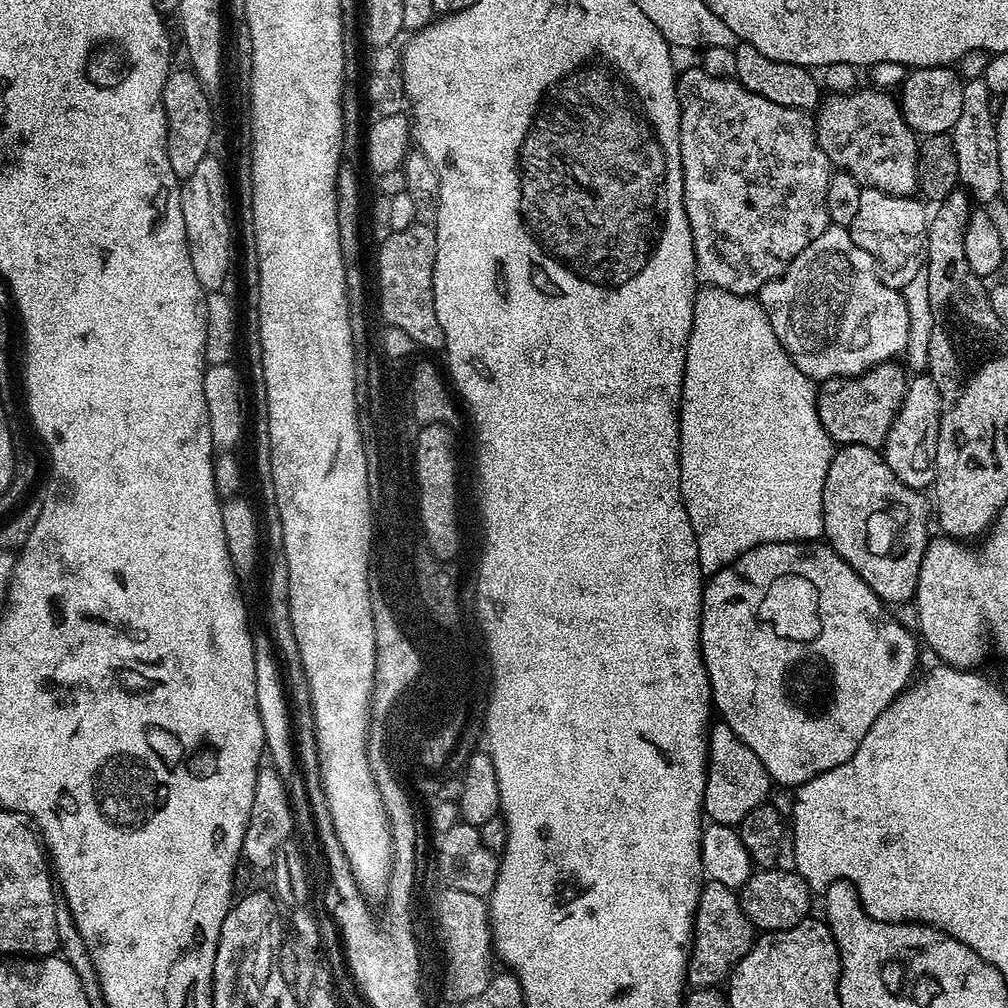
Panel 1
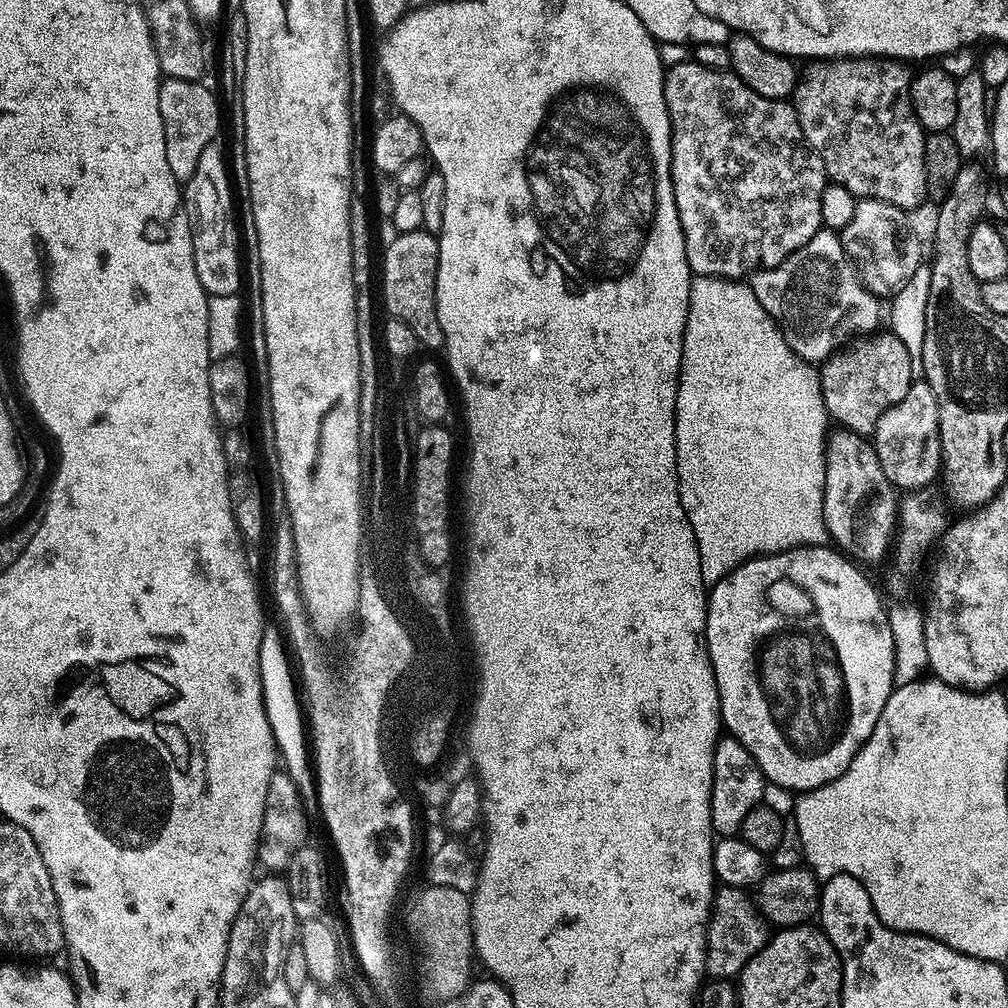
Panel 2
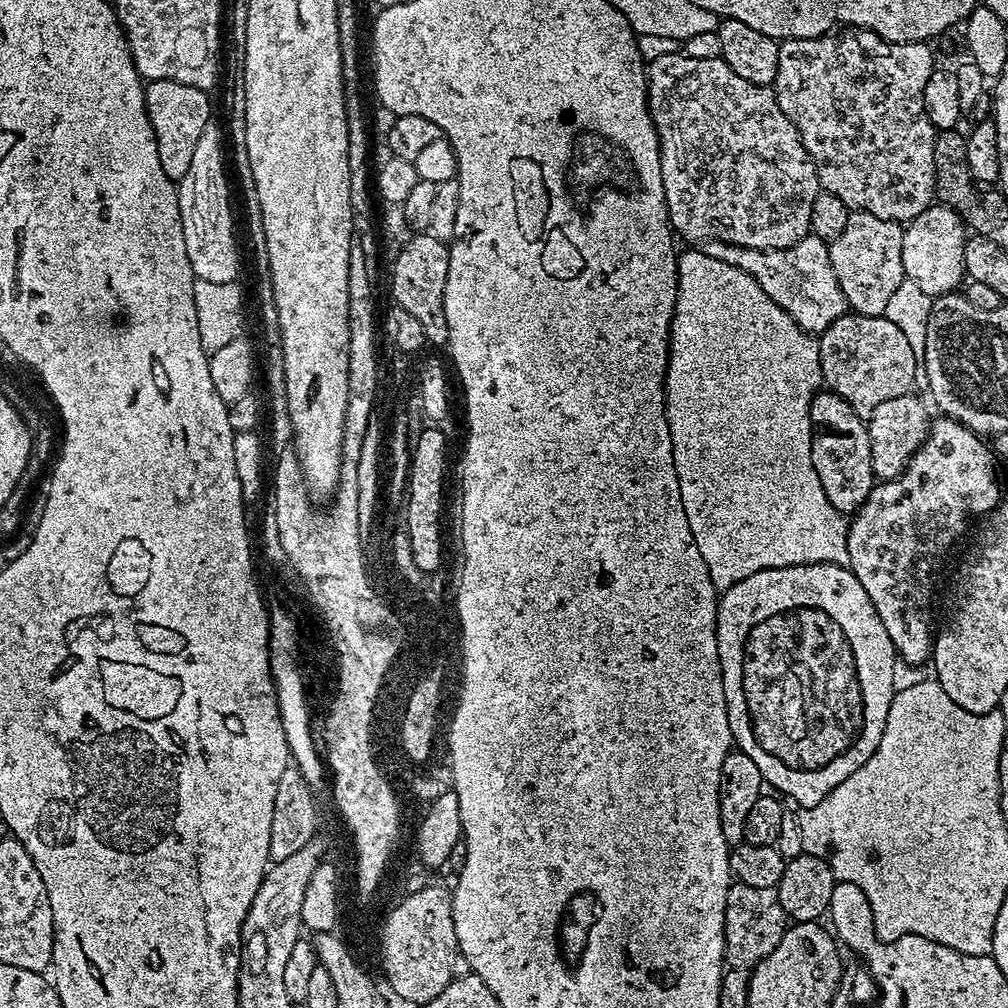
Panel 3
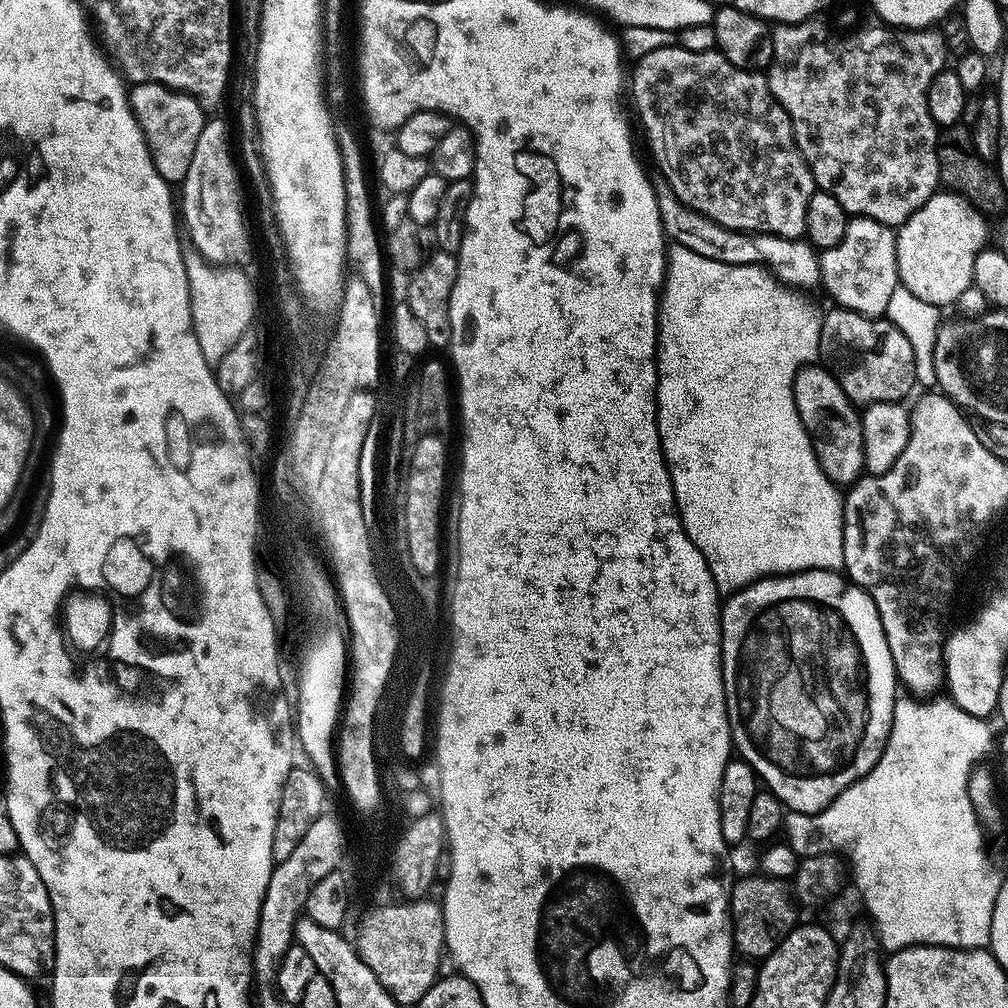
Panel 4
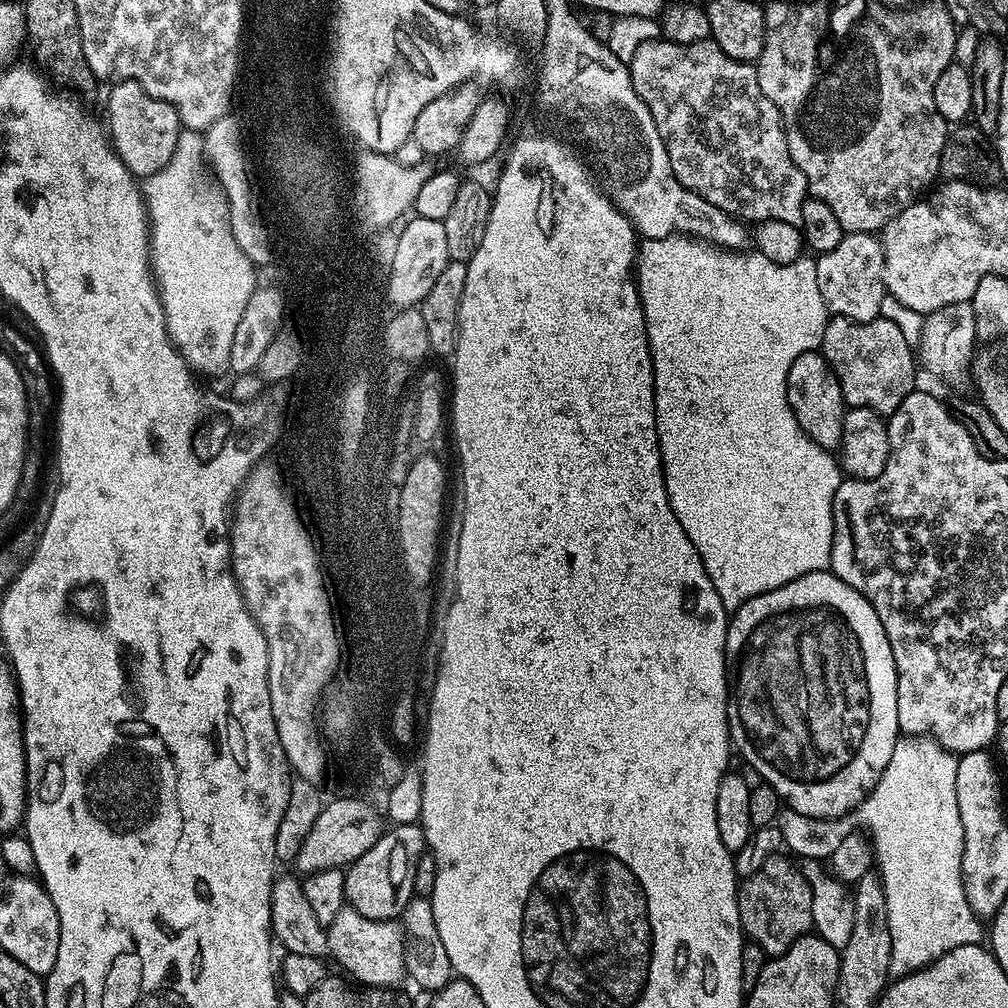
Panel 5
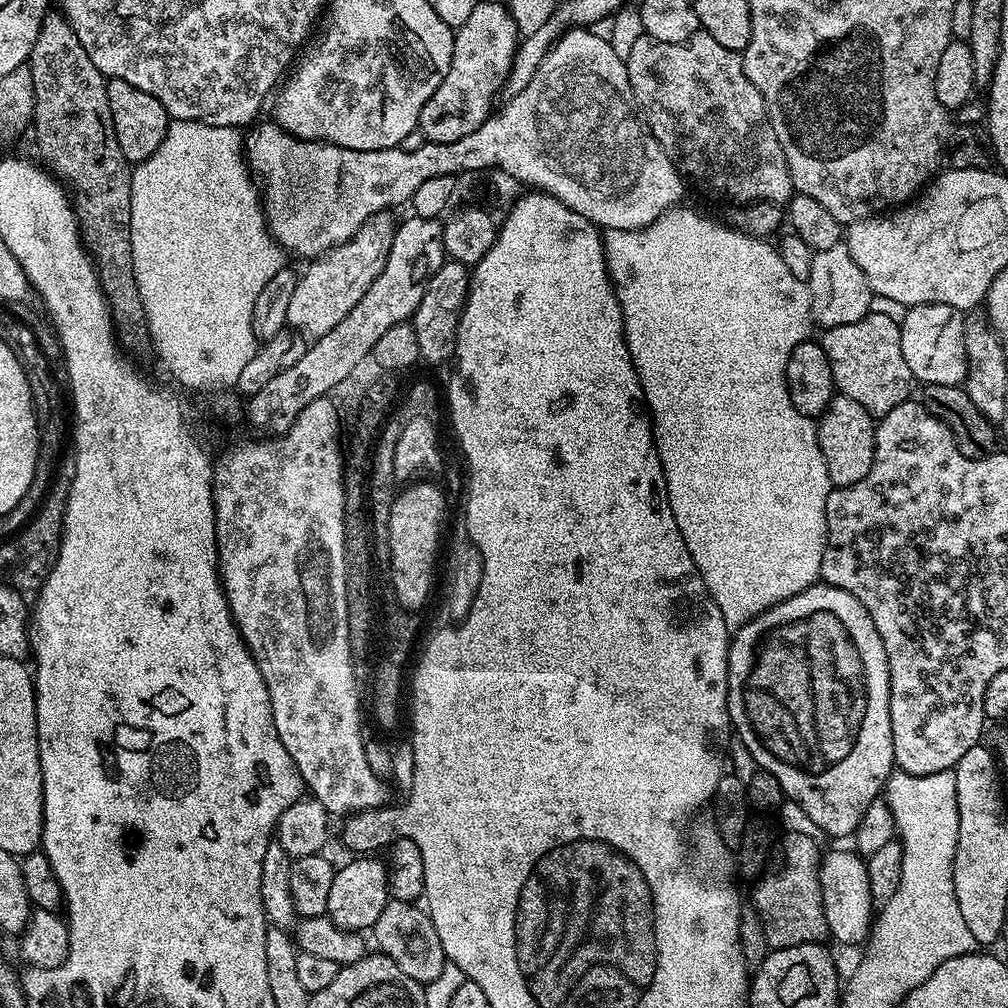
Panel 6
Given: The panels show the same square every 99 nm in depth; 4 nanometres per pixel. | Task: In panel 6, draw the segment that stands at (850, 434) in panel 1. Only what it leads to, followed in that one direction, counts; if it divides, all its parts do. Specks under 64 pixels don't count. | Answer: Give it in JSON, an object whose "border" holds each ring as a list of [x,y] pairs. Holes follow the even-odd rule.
{"border":[[[869,312],[858,322],[823,329],[822,335],[818,343],[830,362],[835,391],[854,398],[873,418],[890,414],[894,406],[913,395],[912,371],[906,366],[906,358],[902,358],[900,326],[893,319]]]}

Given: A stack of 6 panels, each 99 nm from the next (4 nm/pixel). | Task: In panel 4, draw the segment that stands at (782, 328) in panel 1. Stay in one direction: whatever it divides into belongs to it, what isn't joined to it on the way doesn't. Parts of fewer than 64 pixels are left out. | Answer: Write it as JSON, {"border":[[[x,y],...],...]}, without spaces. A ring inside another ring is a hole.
{"border":[[[667,182],[657,183],[655,189],[664,235],[672,244],[686,246],[694,250],[694,254],[702,254],[702,258],[714,258],[714,262],[761,265],[785,284],[802,290],[809,290],[808,288],[820,284],[820,258],[817,249],[813,248],[807,239],[787,240],[765,232],[739,232],[733,228],[724,228],[686,207],[672,193]]]}

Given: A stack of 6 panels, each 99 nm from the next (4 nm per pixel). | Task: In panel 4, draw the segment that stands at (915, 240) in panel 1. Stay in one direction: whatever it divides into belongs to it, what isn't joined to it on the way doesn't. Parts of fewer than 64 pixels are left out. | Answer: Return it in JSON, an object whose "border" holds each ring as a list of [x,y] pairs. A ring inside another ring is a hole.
{"border":[[[853,216],[846,226],[842,242],[823,249],[819,258],[820,284],[832,295],[833,305],[873,318],[885,315],[890,294],[898,285],[896,232],[889,225],[874,222],[865,216]]]}

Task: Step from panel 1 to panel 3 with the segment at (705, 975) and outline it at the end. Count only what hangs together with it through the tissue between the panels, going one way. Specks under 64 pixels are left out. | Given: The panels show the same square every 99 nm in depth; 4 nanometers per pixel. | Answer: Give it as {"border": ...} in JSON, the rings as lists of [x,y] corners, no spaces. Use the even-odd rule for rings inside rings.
{"border":[[[733,882],[728,886],[726,894],[726,910],[724,911],[724,963],[728,968],[755,968],[778,942],[782,942],[782,934],[790,927],[788,915],[782,910],[782,902],[778,902],[775,888],[753,887]]]}

